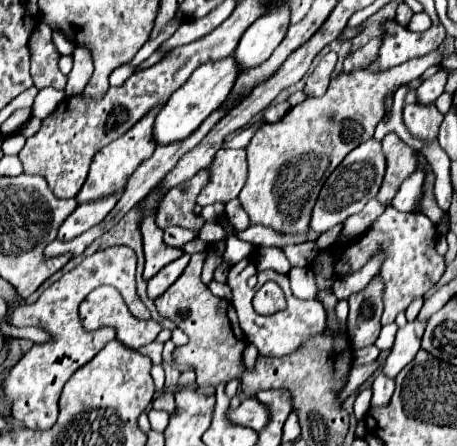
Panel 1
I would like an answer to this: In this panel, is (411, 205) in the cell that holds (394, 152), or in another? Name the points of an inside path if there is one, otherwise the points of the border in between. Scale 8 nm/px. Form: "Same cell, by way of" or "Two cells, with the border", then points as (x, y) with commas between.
Two cells, with the border (391, 204), (402, 183), (416, 171)

